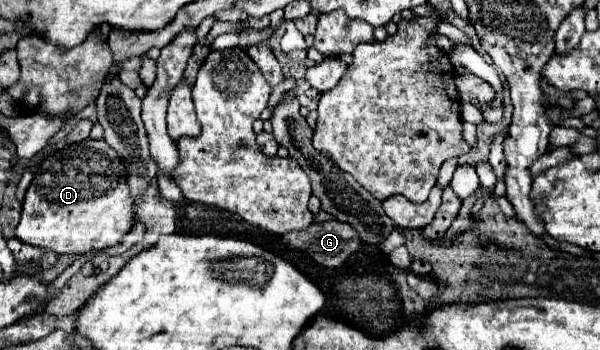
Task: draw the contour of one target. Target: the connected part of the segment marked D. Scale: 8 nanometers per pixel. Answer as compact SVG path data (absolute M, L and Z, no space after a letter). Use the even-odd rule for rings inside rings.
M90 137L50 153L34 169L34 179L22 201L22 219L20 219L20 225L16 227L16 237L28 245L52 249L58 255L86 253L90 249L108 249L118 245L134 227L134 213L132 213L134 199L130 195L126 175L94 173L96 163L124 163L124 161L120 161L116 151L112 151L112 147L104 139L90 139Z

